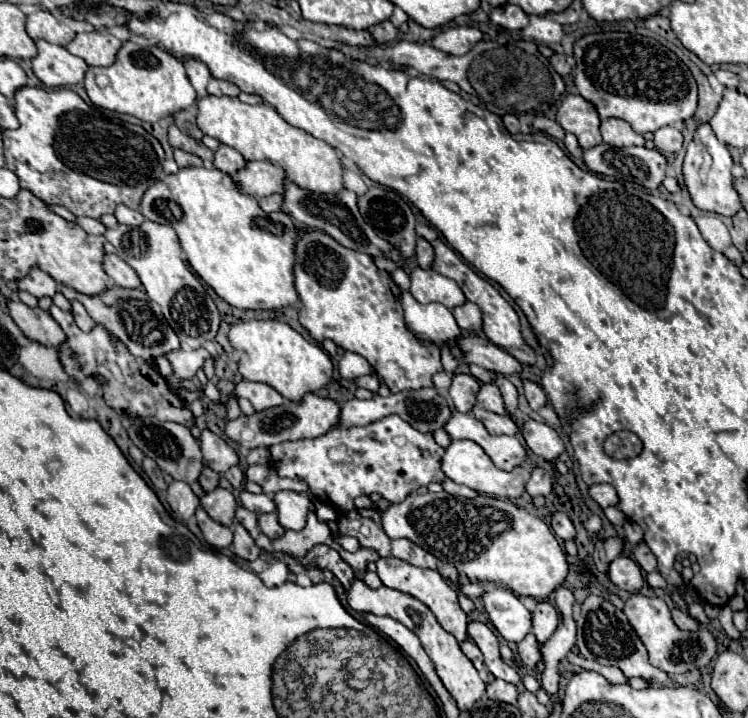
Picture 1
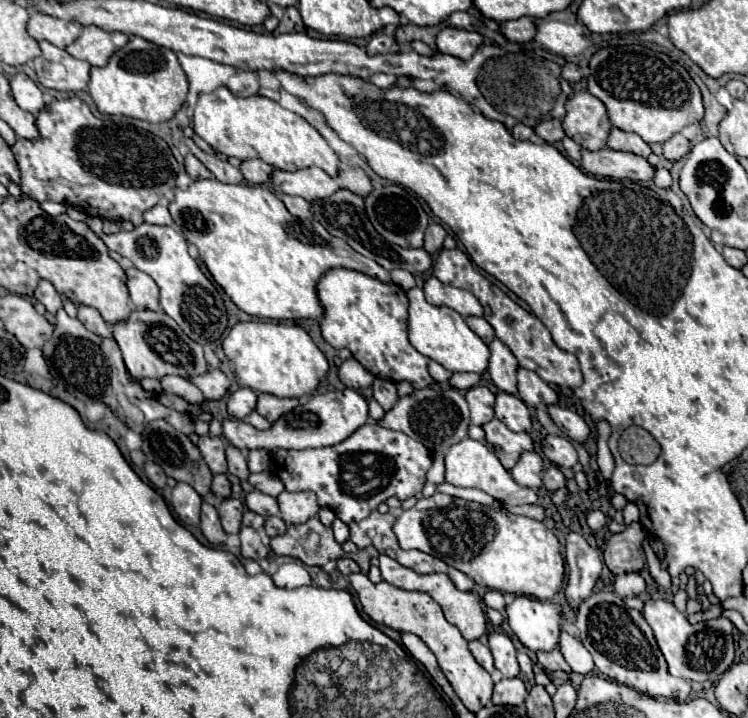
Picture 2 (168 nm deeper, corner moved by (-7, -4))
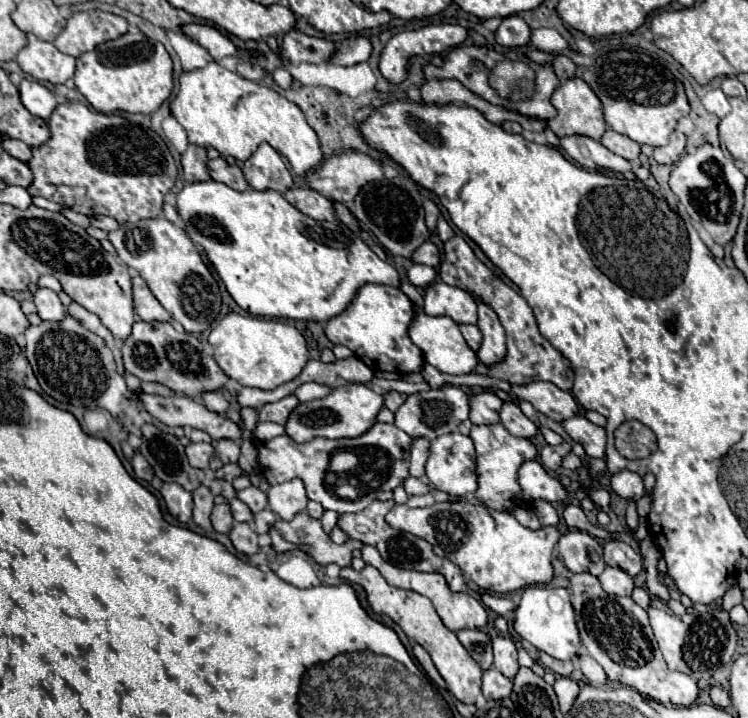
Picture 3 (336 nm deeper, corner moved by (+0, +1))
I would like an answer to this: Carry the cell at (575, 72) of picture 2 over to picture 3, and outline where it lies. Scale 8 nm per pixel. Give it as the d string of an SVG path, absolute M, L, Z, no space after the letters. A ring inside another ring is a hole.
M557 55L555 57L555 61L553 61L553 69L555 69L555 73L557 73L557 77L561 79L561 83L565 83L567 79L571 79L573 75L575 75L575 63L569 59L569 57L565 57L565 55Z

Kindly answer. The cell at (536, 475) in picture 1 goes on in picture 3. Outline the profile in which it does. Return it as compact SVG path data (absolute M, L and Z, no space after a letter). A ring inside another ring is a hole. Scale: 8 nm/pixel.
M563 443L563 445L557 445L557 447L551 447L551 445L545 445L539 453L539 459L541 459L541 465L547 469L547 471L555 471L559 469L561 465L561 457L567 455L571 451L571 445L569 443Z

